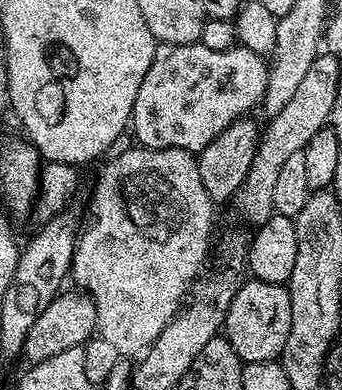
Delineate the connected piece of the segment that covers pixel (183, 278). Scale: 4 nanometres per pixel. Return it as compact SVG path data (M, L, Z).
M160 148L159 150L133 149L116 155L98 174L98 183L95 184L94 195L90 198L90 214L94 219L87 226L84 226L84 229L78 235L78 243L74 245L72 278L75 278L79 282L77 285L85 293L89 294L90 299L96 304L96 320L98 321L97 337L99 339L102 337L112 349L119 350L122 354L134 354L133 356L138 356L153 344L156 336L160 336L160 332L164 332L166 325L178 313L180 303L187 297L191 287L195 285L194 277L197 276L198 265L202 262L202 249L205 248L206 237L209 236L210 229L214 226L216 203L208 196L208 191L205 190L203 182L200 181L198 160L191 151L181 150L180 148Z

